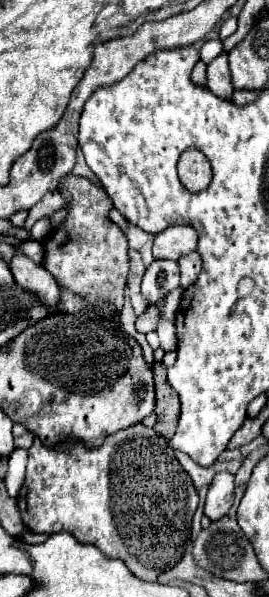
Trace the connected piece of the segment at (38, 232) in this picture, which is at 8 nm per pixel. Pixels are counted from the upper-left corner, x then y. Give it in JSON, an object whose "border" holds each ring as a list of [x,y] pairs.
{"border":[[[40,218],[40,220],[34,224],[34,228],[30,230],[30,234],[32,234],[34,238],[44,238],[44,236],[50,234],[50,230],[52,230],[50,220],[48,220],[48,218]]]}

